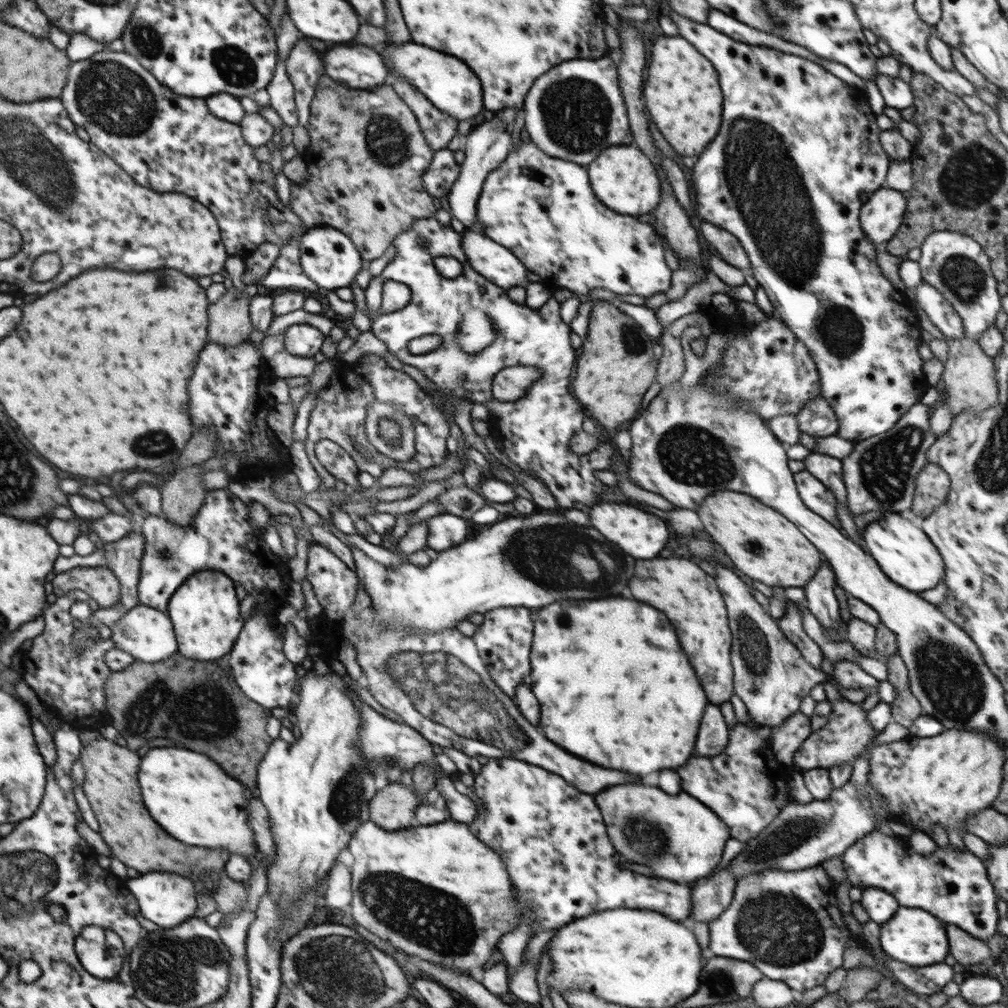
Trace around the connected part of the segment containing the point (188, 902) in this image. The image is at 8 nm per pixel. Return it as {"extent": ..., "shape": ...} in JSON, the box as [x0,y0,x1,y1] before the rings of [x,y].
{"extent":[128,872,200,928],"shape":[[[166,872],[142,874],[142,876],[129,880],[128,891],[137,897],[142,916],[152,920],[154,924],[162,928],[180,926],[186,920],[195,916],[197,908],[200,906],[196,904],[196,896],[194,896],[196,892],[194,892],[192,880],[178,874],[168,874]]]}

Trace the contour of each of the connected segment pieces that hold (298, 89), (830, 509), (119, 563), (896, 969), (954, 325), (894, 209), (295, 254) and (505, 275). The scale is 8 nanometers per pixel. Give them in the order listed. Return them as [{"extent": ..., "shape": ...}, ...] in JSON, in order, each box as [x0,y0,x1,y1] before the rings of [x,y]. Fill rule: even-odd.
[{"extent":[286,38,325,127],"shape":[[[307,38],[292,46],[286,60],[286,70],[295,88],[295,103],[300,127],[308,127],[311,102],[320,78],[325,74],[320,53],[312,47]]]},{"extent":[793,469,842,529],"shape":[[[806,469],[793,475],[802,502],[837,529],[842,527],[836,512],[837,500],[830,488],[814,478]]]},{"extent":[84,529,145,627],"shape":[[[132,529],[120,541],[106,543],[103,549],[104,566],[115,573],[121,582],[120,602],[107,609],[96,608],[96,618],[84,624],[99,621],[110,627],[139,604],[141,560],[145,554],[144,534],[136,534],[136,529]]]},{"extent":[884,953,954,996],"shape":[[[884,953],[884,966],[908,989],[928,996],[942,991],[943,986],[948,984],[954,976],[954,970],[948,964],[934,964],[934,966],[912,970],[914,967],[894,960],[886,956],[886,953]]]},{"extent":[915,283,962,339],"shape":[[[928,283],[919,284],[915,288],[918,305],[924,310],[932,324],[947,337],[947,339],[962,339],[962,318],[952,308],[936,288]]]},{"extent":[860,186,906,247],"shape":[[[882,186],[862,205],[860,225],[872,243],[883,247],[898,232],[906,212],[906,200],[901,191]]]},{"extent":[259,235,321,296],"shape":[[[296,235],[290,243],[282,245],[278,259],[272,264],[268,273],[259,279],[259,284],[266,289],[287,288],[289,291],[303,290],[313,296],[319,296],[321,289],[303,274],[299,265],[299,238]]]},{"extent":[460,227,529,290],"shape":[[[476,227],[467,228],[460,238],[473,270],[490,283],[506,290],[527,286],[529,271],[509,248],[494,242]]]}]

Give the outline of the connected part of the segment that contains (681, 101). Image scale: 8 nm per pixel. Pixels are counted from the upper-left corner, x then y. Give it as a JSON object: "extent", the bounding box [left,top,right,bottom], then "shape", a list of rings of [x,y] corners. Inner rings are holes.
{"extent":[646,35,722,156],"shape":[[[662,35],[652,46],[646,78],[646,108],[662,136],[682,156],[698,156],[718,134],[722,122],[722,92],[710,60],[680,35]]]}

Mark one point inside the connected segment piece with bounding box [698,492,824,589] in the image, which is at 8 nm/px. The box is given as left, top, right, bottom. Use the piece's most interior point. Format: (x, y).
(762, 544)

